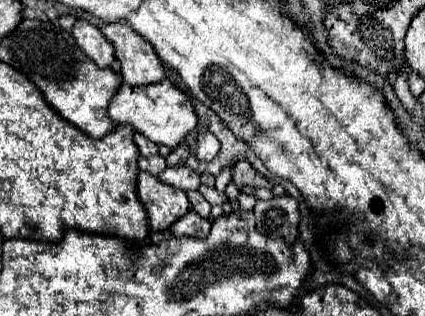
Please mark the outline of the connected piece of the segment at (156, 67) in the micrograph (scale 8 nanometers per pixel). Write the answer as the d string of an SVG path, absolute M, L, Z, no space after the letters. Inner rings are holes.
M127 21L105 23L103 35L115 45L115 57L121 61L121 77L127 85L151 85L167 79L165 67L151 43L147 43Z

